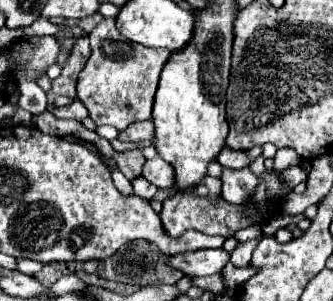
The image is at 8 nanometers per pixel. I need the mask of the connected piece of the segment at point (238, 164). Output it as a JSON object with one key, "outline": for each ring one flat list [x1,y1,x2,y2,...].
{"outline":[[262,147,258,149,250,149,246,153,234,153,232,149,222,149,222,153,218,155,218,163,226,169,244,169,248,167,258,155,262,155]]}

